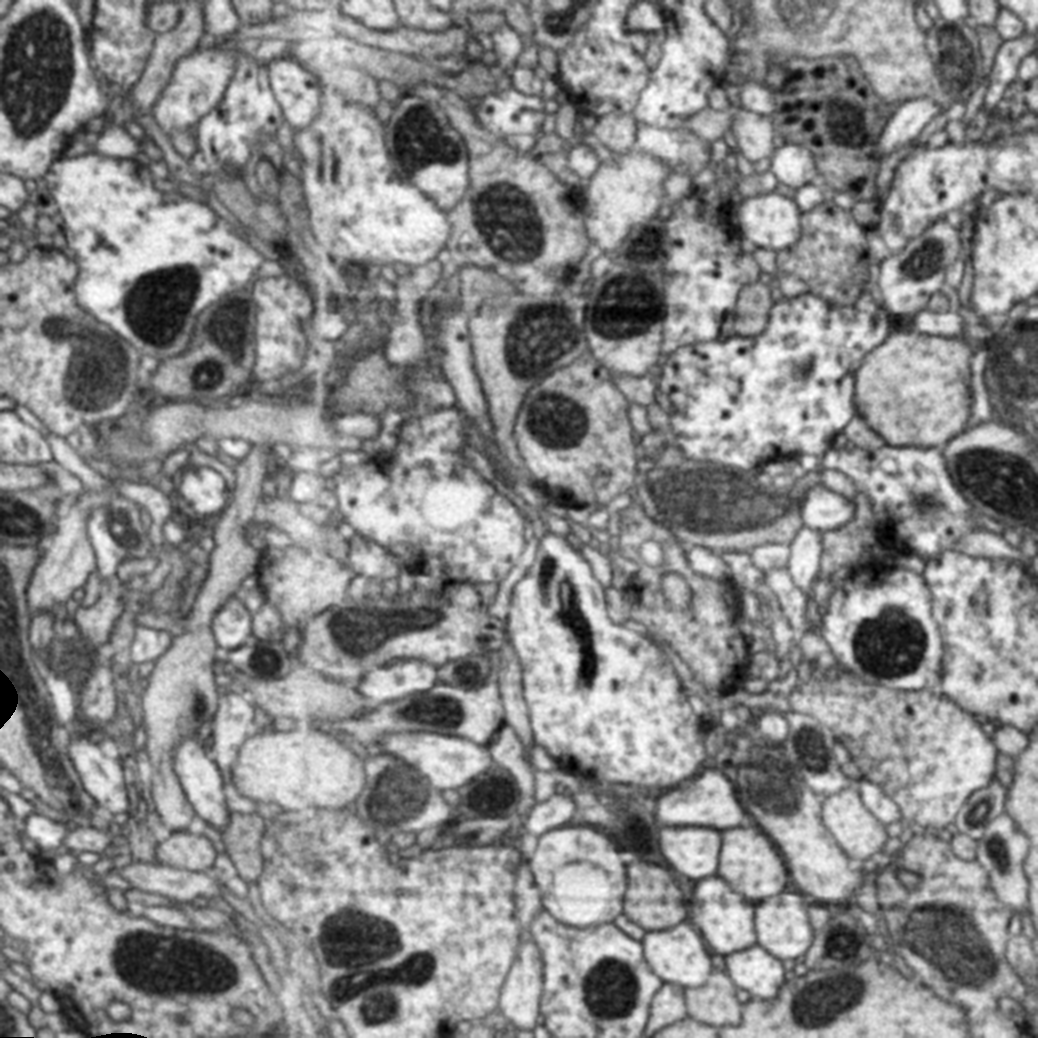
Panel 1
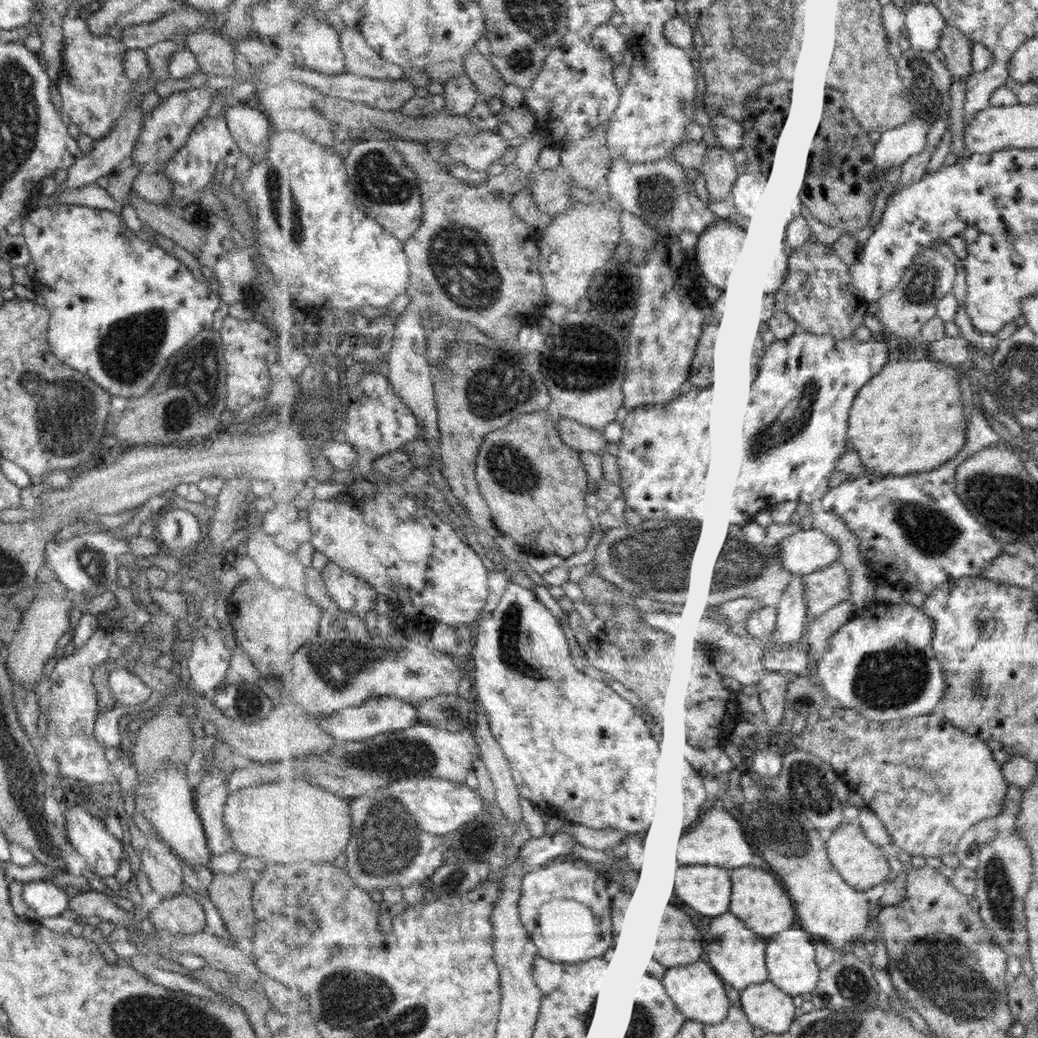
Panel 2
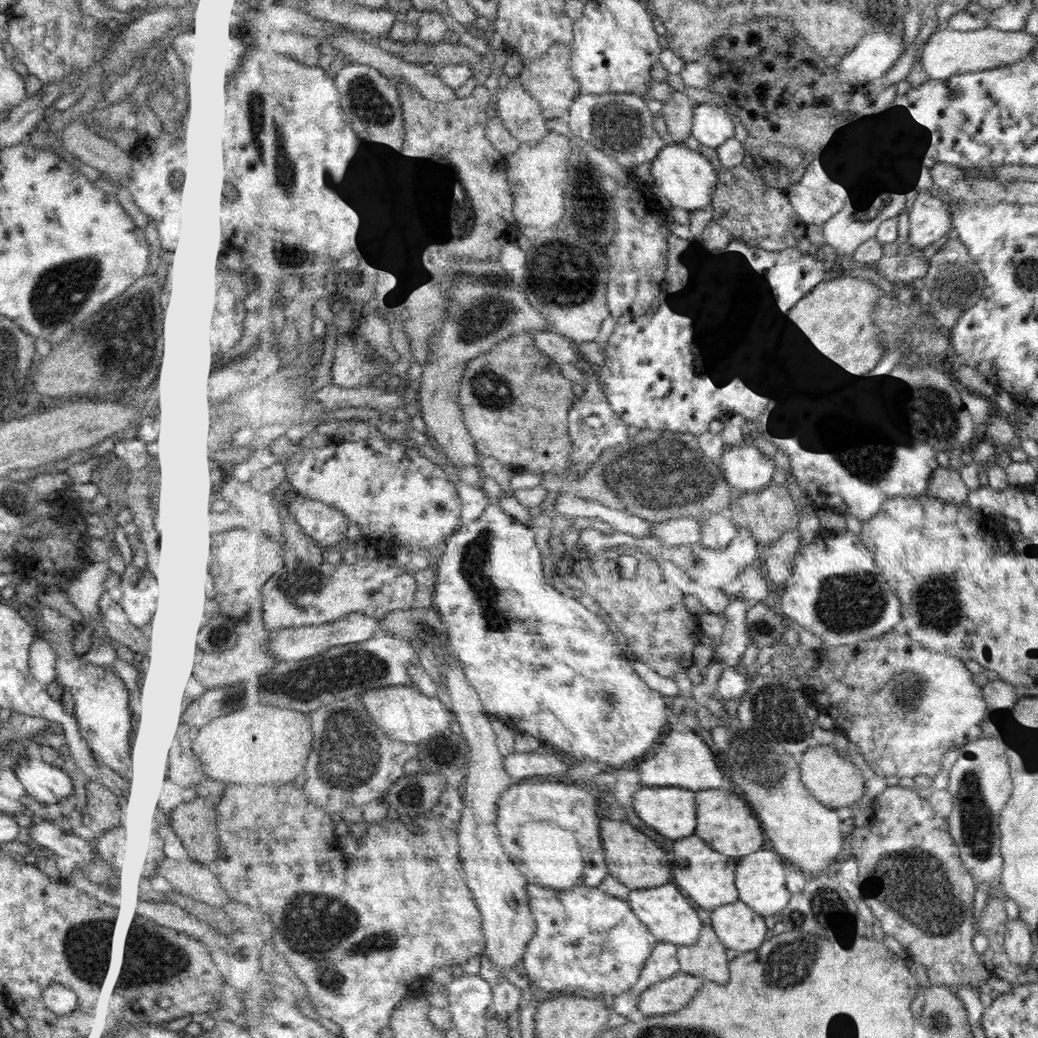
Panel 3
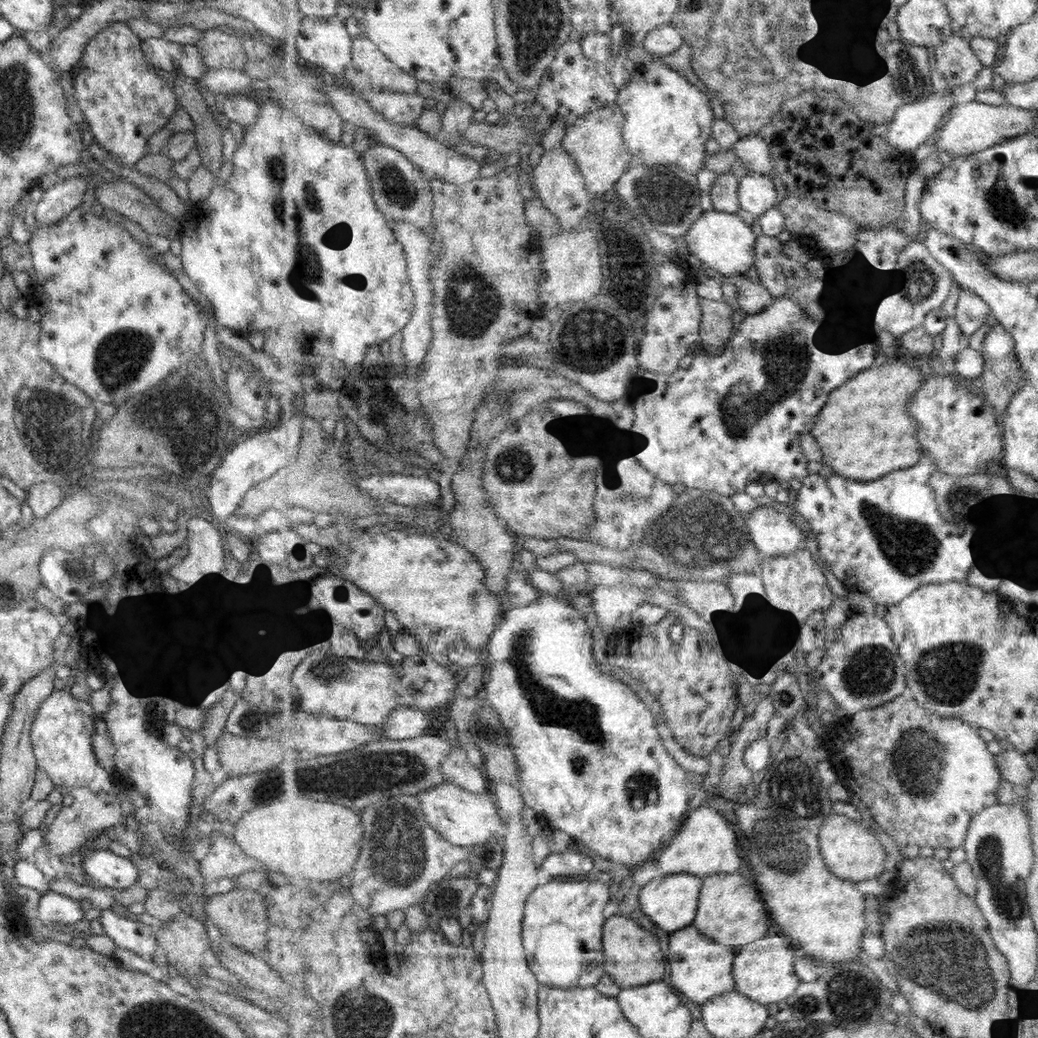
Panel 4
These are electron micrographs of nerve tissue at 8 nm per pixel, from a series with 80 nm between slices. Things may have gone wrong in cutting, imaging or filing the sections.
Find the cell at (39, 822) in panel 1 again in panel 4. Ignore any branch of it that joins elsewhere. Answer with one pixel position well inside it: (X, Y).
(54, 909)

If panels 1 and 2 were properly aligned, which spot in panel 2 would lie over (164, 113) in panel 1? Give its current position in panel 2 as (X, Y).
(131, 161)

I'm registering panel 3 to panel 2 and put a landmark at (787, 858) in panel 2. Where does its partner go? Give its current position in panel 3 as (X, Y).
(753, 781)

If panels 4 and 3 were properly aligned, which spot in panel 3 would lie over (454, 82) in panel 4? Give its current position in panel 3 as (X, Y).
(426, 3)

